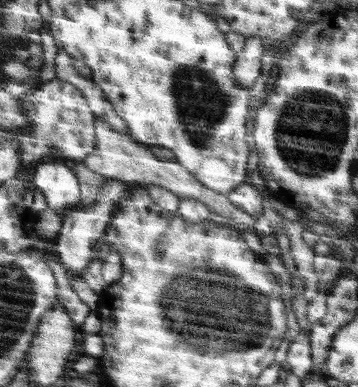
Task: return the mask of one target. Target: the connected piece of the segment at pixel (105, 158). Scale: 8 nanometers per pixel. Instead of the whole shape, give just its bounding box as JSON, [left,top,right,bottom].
[83,119,257,225]

